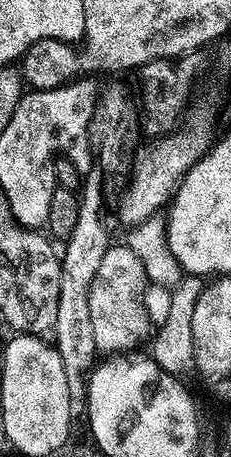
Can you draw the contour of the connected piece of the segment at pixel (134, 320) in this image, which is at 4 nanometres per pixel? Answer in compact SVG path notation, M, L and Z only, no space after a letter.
M110 244L109 250L103 255L103 263L99 263L99 271L89 288L89 307L91 309L91 327L95 330L95 347L98 354L116 355L127 353L141 347L151 337L151 322L145 306L145 287L147 284L144 265L135 251L128 244Z

